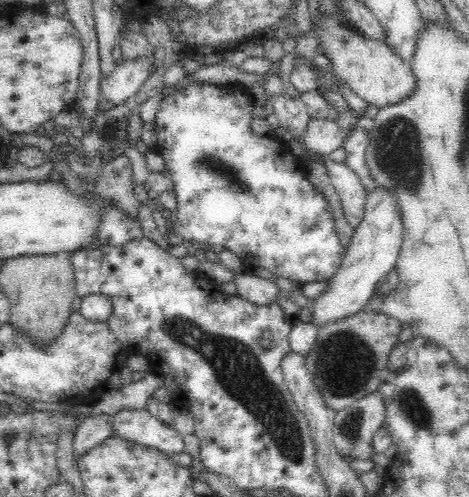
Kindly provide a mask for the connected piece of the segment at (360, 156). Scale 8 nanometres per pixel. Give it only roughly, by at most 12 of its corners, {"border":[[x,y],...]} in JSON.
{"border":[[358,125],[345,133],[345,163],[367,192],[378,184],[365,161],[367,131]]}

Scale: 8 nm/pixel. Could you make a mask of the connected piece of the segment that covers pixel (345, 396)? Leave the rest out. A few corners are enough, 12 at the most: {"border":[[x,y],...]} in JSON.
{"border":[[390,316],[317,326],[305,365],[338,413],[378,390],[398,343]]}

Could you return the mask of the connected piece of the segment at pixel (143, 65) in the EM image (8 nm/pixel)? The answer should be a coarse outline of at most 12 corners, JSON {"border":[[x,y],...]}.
{"border":[[150,56],[123,60],[100,96],[122,104],[152,75]]}

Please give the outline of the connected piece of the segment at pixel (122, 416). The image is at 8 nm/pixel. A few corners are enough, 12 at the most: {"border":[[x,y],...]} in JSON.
{"border":[[144,410],[112,416],[113,435],[180,454],[183,435]]}

